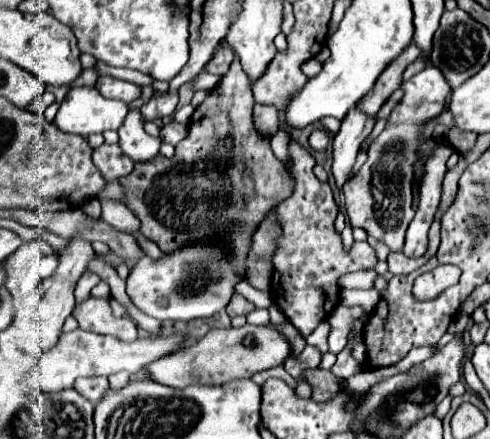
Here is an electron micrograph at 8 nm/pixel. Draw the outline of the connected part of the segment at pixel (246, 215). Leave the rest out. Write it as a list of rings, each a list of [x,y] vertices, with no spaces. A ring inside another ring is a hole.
[[[235,56],[229,74],[223,74],[217,86],[207,94],[203,104],[195,108],[189,124],[189,134],[175,146],[175,156],[157,156],[153,162],[137,164],[133,168],[133,174],[121,178],[121,188],[125,188],[123,204],[131,208],[133,214],[141,220],[141,232],[151,238],[161,248],[161,252],[169,254],[179,246],[209,234],[227,236],[233,244],[237,272],[241,276],[245,274],[245,258],[251,248],[253,232],[277,200],[285,200],[289,198],[289,194],[293,194],[293,178],[273,156],[269,144],[271,138],[261,134],[253,124],[253,104],[255,100],[251,92],[251,80],[241,68],[239,58]]]

